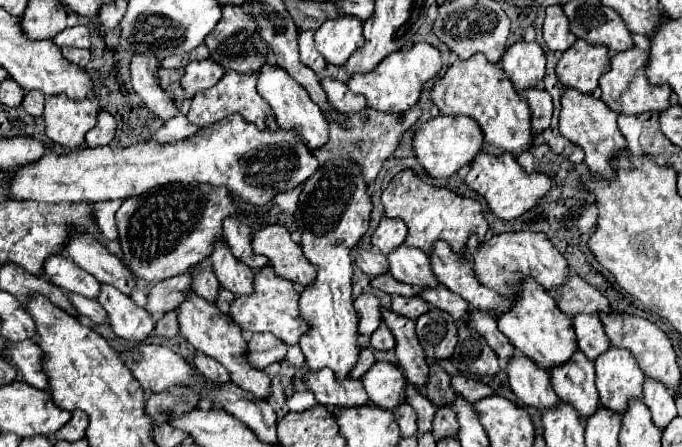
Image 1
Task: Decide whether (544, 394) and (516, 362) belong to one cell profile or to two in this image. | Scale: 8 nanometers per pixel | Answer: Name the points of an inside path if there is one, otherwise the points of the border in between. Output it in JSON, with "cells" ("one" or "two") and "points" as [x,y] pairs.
{"cells":"one","points":[[543,393],[531,394]]}

